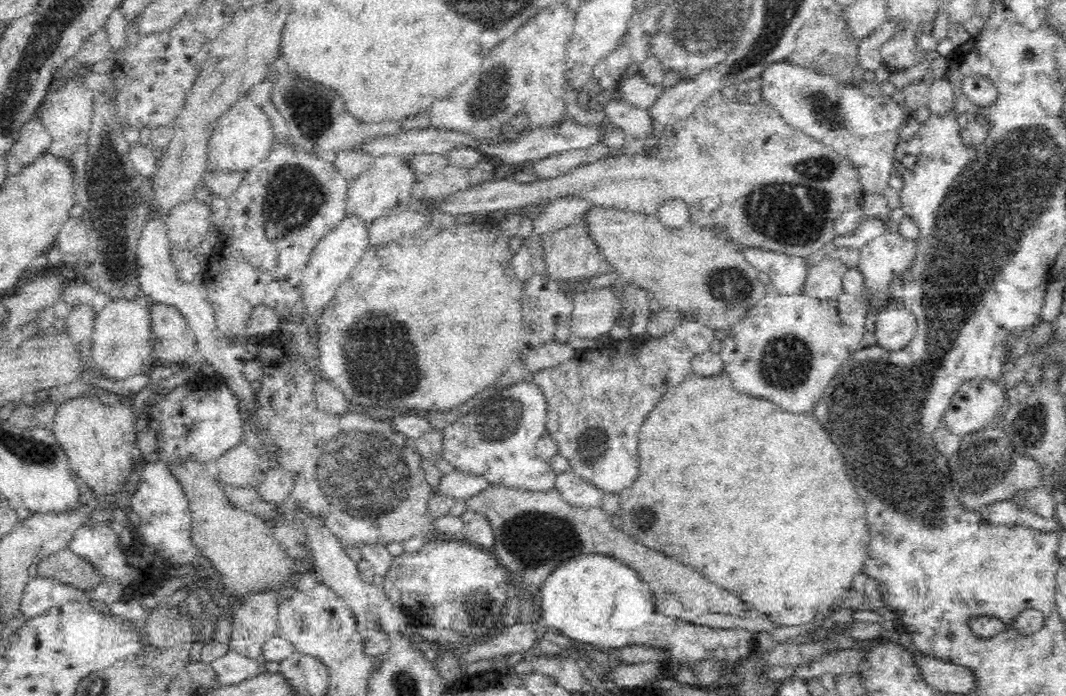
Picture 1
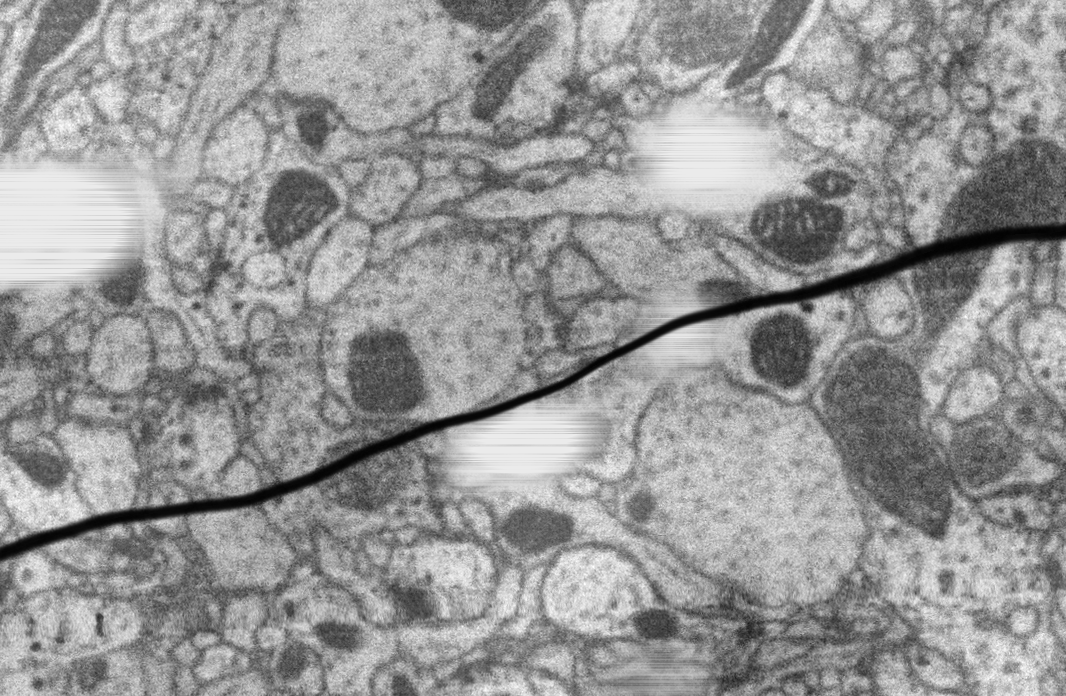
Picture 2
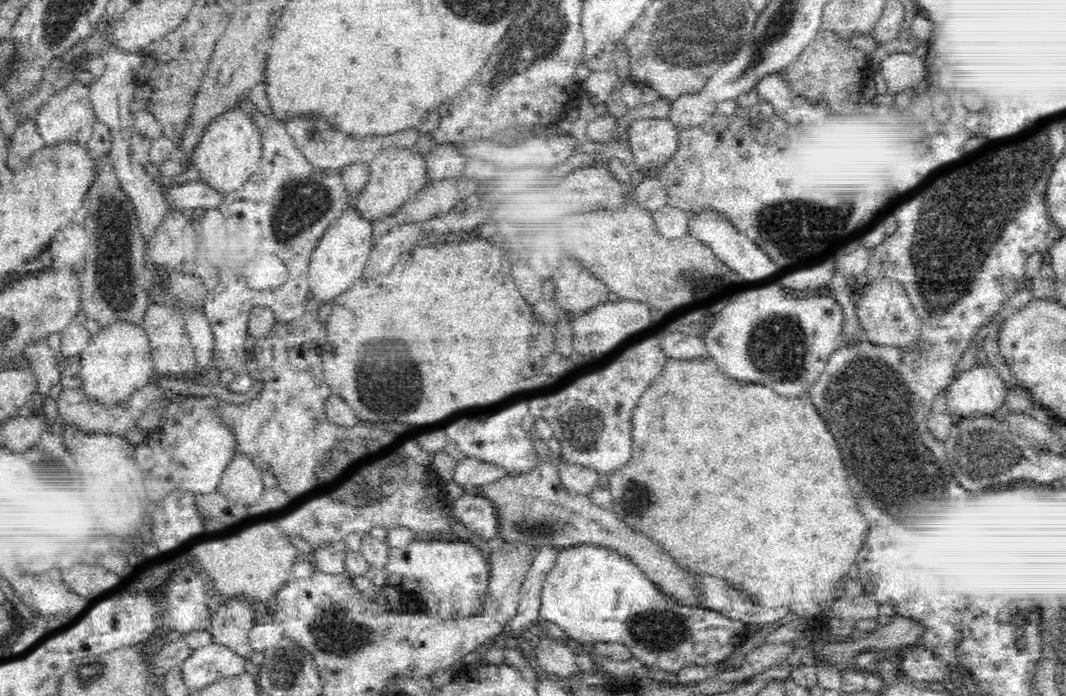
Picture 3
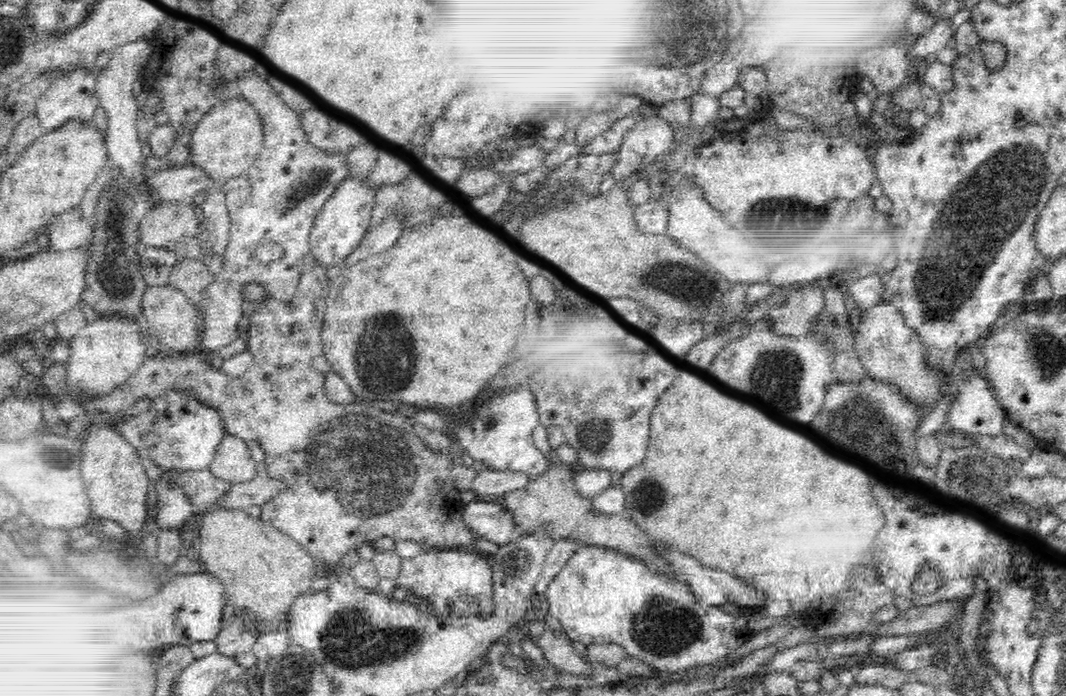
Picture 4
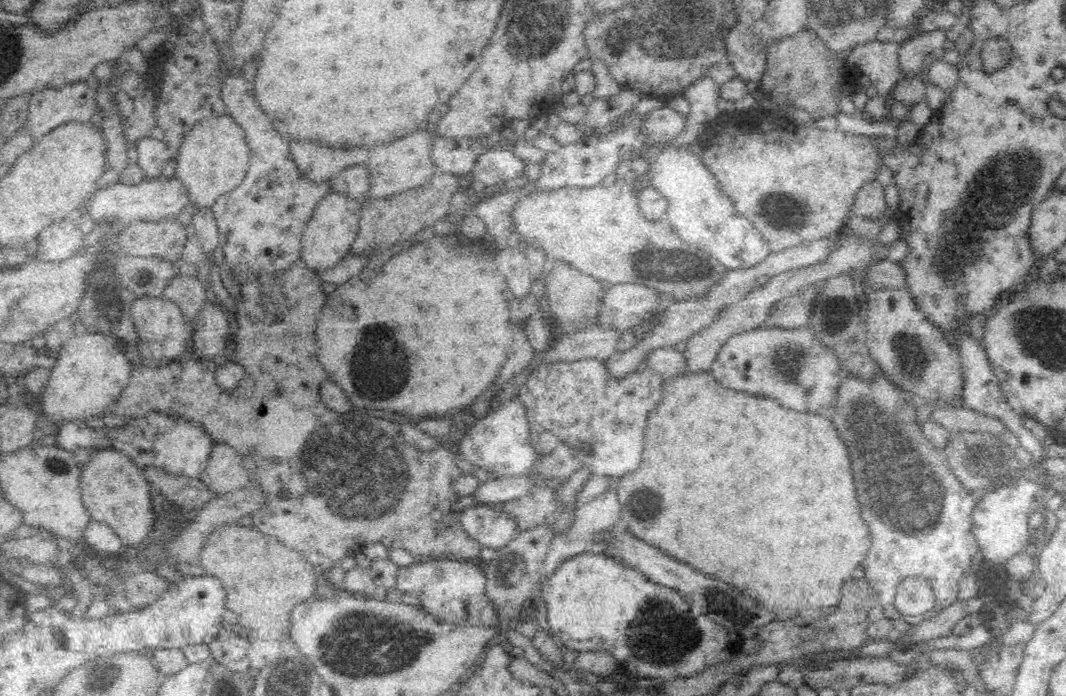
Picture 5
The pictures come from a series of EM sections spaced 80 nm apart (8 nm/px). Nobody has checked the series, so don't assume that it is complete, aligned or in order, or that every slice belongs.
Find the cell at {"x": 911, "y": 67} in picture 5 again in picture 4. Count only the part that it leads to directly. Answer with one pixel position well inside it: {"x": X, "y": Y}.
{"x": 931, "y": 42}

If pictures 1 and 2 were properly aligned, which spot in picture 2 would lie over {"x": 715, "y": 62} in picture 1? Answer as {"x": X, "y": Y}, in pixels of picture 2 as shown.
{"x": 718, "y": 72}

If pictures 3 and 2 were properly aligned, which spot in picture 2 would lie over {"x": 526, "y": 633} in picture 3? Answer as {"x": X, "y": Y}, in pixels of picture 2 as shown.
{"x": 527, "y": 631}

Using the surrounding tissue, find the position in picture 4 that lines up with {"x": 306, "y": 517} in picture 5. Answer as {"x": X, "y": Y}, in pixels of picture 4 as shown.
{"x": 310, "y": 511}

